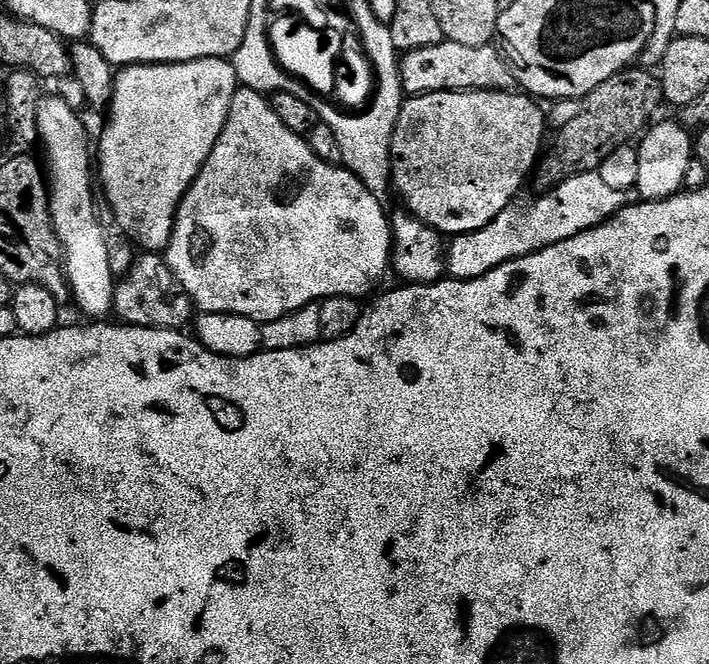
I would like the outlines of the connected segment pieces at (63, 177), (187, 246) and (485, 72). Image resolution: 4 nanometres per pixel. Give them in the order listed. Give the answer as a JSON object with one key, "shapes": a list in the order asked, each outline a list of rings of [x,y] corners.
{"shapes":[[[[57,94],[45,95],[38,106],[39,147],[44,148],[46,164],[46,183],[50,189],[48,205],[52,211],[52,225],[60,239],[64,250],[64,270],[68,274],[68,287],[71,299],[85,312],[88,318],[104,318],[113,311],[112,303],[116,293],[117,281],[110,270],[110,254],[106,254],[105,225],[100,224],[100,216],[96,213],[96,196],[92,193],[94,184],[94,152],[88,149],[88,132],[80,121],[81,113],[66,104]]],[[[240,86],[234,94],[234,102],[230,102],[226,126],[214,150],[210,150],[210,158],[206,158],[198,178],[192,183],[176,210],[176,225],[163,257],[170,266],[174,278],[178,278],[182,290],[201,313],[238,314],[263,326],[331,296],[371,297],[373,295],[371,292],[379,286],[380,279],[390,272],[392,259],[392,225],[389,213],[384,213],[384,207],[382,201],[374,194],[370,194],[370,190],[366,190],[366,186],[362,186],[362,182],[348,168],[338,164],[327,164],[322,158],[318,158],[318,154],[314,154],[314,150],[310,150],[305,137],[294,134],[286,126],[282,126],[282,118],[274,114],[271,103],[261,93]]],[[[446,39],[422,50],[403,53],[400,81],[408,96],[435,92],[507,92],[517,87],[507,59],[495,47],[462,46]]]]}

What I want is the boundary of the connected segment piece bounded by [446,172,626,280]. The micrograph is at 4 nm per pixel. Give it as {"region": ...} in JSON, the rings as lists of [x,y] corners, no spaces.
{"region":[[[578,172],[569,176],[562,183],[555,185],[547,194],[540,194],[529,208],[513,206],[507,212],[498,214],[492,224],[488,224],[477,232],[467,232],[464,236],[457,236],[446,248],[446,272],[453,280],[473,280],[486,275],[490,270],[502,266],[511,260],[534,254],[546,246],[554,246],[558,242],[566,242],[578,234],[591,228],[597,228],[611,216],[615,216],[621,208],[625,207],[625,193],[612,189],[606,182],[602,182],[599,172]]]}

